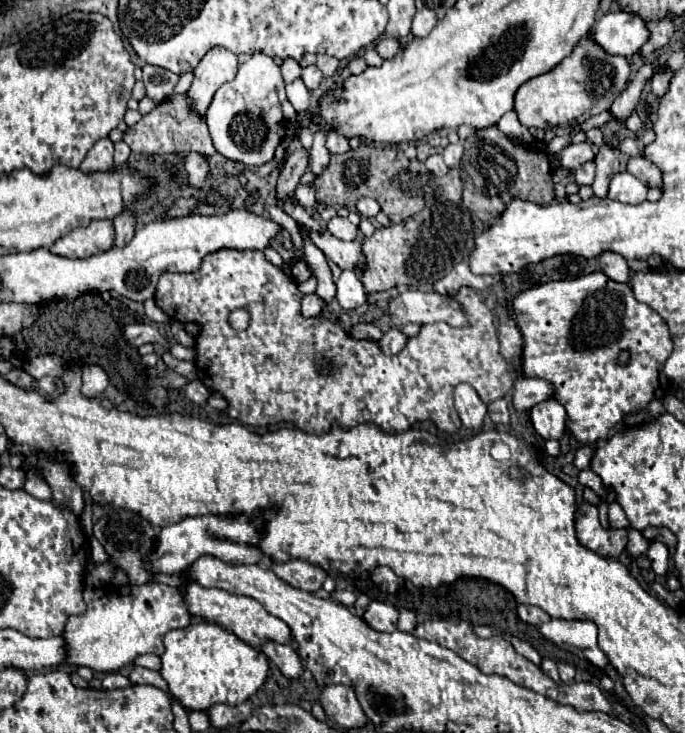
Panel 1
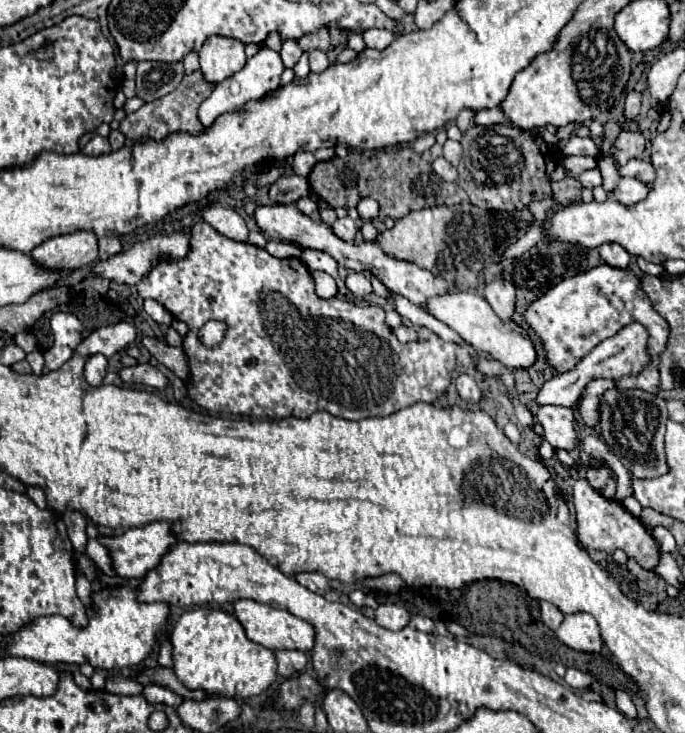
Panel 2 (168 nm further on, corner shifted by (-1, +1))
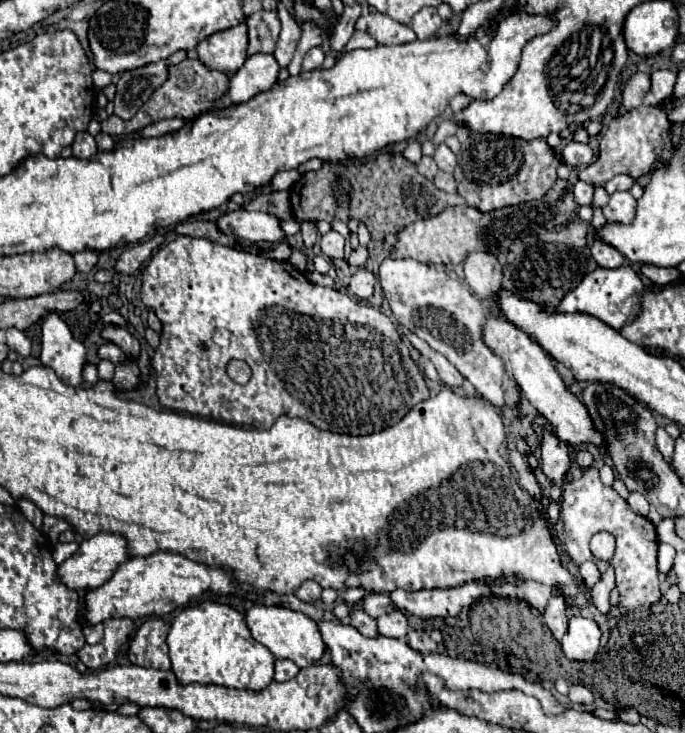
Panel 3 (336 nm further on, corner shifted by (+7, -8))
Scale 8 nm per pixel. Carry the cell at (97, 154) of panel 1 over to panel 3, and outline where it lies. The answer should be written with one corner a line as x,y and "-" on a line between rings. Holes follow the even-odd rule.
88,132
76,134
76,140
72,144
72,150
74,150
74,156
76,158
92,158
98,152
96,142
94,142
94,138

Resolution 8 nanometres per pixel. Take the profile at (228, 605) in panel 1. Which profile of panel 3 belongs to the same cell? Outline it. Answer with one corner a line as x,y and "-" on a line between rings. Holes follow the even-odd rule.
252,606
246,610
246,624
252,634
252,638
266,646
274,658
288,658
298,668
308,668
320,662
324,656
324,642
320,638
320,632
316,628
316,622
308,618
302,612
294,612
290,608
278,608
278,606

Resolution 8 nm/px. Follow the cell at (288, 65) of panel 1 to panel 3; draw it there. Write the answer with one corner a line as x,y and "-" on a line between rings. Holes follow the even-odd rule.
278,2
278,16
282,20
282,32
280,32
280,38
276,42
274,58
280,64
280,68
286,68
292,60
292,54
294,54
294,48
296,48
300,36
302,36
302,30
282,2

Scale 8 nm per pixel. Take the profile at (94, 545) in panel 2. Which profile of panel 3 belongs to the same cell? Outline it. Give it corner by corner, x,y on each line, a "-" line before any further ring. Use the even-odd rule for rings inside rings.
58,542
58,544
54,546
54,558
56,558
56,564
60,566
60,564
62,564
64,560
68,560
76,550
78,550
78,542
66,542
66,544

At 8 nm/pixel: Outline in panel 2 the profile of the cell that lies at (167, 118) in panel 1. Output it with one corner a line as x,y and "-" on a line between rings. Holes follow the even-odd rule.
194,71
190,75
184,77
184,81
168,95
156,99
156,101
150,101
150,103
144,103
138,111
134,113
128,113
122,123
120,123
120,131
132,139
132,141
142,141
142,139
164,139
166,135
170,133
176,133
176,131
188,131
192,135
198,135
204,131
204,127
200,125
196,113
198,113
198,107
200,103
212,93
212,87
214,83
208,83
204,79
204,75
200,71

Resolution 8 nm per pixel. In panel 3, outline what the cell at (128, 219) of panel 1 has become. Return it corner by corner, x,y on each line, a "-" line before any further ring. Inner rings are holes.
82,250
82,252
76,252
74,254
74,262
76,262
76,268
80,272
90,272
96,268
98,264
98,252
94,250

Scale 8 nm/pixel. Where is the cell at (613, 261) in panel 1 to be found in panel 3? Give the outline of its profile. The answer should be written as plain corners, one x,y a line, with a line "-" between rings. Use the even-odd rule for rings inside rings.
594,240
594,244
592,244
592,258
602,268
620,268
624,264
624,256
600,240

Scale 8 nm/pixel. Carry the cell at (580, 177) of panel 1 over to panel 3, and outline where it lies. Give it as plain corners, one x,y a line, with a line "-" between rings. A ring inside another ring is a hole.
578,180
574,184
574,198
576,202
582,206
582,204
592,204
592,194
594,194
594,186
592,184
586,184
582,180

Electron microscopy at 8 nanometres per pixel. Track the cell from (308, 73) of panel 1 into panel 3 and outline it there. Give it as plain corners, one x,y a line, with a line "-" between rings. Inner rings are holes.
312,48
312,50
306,54
304,62
302,62
302,70
304,70
304,72
318,70
318,68
322,66
322,62
324,62
324,52
322,52
320,48

